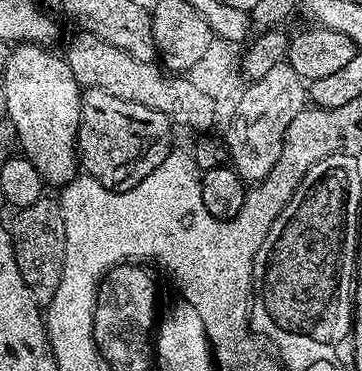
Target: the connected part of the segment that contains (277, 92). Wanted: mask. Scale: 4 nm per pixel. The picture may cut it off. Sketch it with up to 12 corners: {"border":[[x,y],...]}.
{"border":[[286,60],[245,87],[224,135],[245,183],[279,161],[307,83]]}

